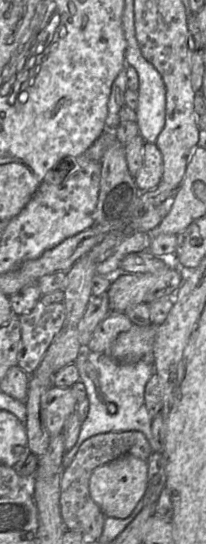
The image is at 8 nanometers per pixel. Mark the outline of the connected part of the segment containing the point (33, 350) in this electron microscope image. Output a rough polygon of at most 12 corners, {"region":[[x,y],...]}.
{"region":[[64,303],[19,316],[17,365],[32,375],[64,324]]}

